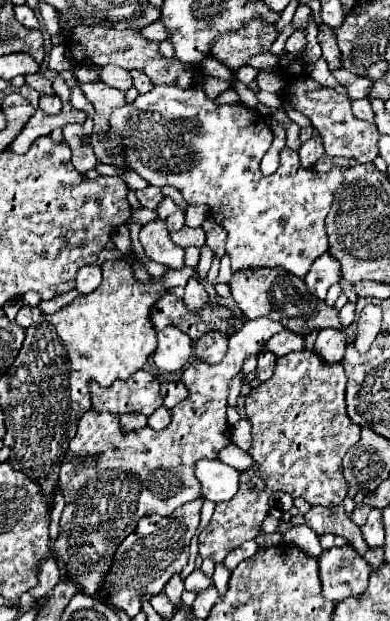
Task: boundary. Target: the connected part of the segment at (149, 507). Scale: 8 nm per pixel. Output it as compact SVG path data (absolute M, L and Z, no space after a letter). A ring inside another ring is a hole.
M260 317L254 321L246 319L242 329L230 335L228 353L220 363L206 365L206 363L200 363L198 359L194 359L182 371L182 379L180 379L188 387L190 395L172 409L172 421L164 431L154 431L150 427L142 427L138 431L122 433L118 417L110 415L110 413L88 411L80 417L78 431L76 431L74 439L70 441L68 453L64 457L64 463L62 463L60 475L58 475L60 487L62 487L62 493L66 499L66 507L64 507L62 519L60 519L60 535L56 539L56 553L64 565L64 573L70 577L70 581L78 581L82 593L94 595L94 597L98 597L98 593L102 593L102 577L106 577L106 573L110 571L110 565L112 565L118 545L126 539L126 535L130 535L136 529L136 523L144 515L170 515L176 507L202 497L202 491L198 489L198 481L194 477L194 465L200 459L218 459L218 453L232 443L230 427L226 421L226 411L228 411L226 397L228 397L230 381L234 379L234 375L240 373L244 359L248 355L260 353L262 345L274 333L278 333L282 329L284 329L284 325L280 325L272 319L266 319L266 317ZM90 453L100 455L98 463L82 465L82 467L72 465L74 457L84 457Z

